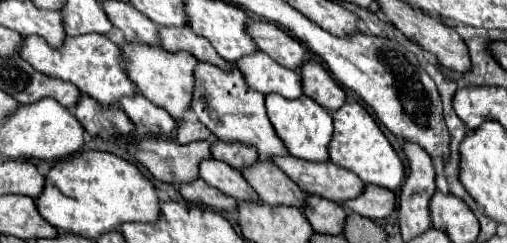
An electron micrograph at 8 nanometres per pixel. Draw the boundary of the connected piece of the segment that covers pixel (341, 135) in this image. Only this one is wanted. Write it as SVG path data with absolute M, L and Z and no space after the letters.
M345 102L333 116L333 138L329 142L329 160L341 168L355 172L365 184L377 184L389 190L397 190L405 180L405 168L389 140L383 136L371 114L359 102Z

